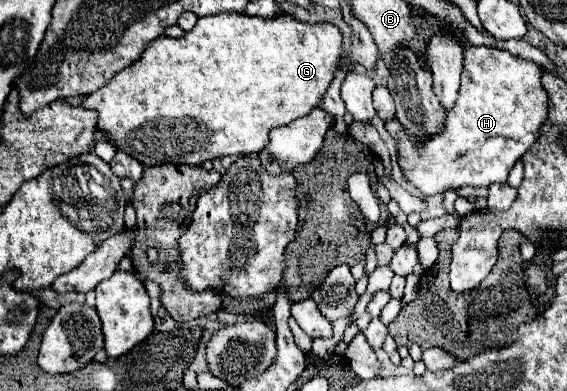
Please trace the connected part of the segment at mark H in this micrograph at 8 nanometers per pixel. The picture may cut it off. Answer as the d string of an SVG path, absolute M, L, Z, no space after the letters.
M467 46L465 48L465 68L461 76L461 90L453 110L447 112L445 132L425 140L421 146L413 146L405 136L397 120L389 120L385 130L399 142L399 164L409 182L419 186L425 196L433 196L443 190L459 190L463 186L491 186L495 182L507 182L509 170L515 162L537 142L539 128L547 118L547 94L541 84L543 66L517 58L507 50L489 46Z

